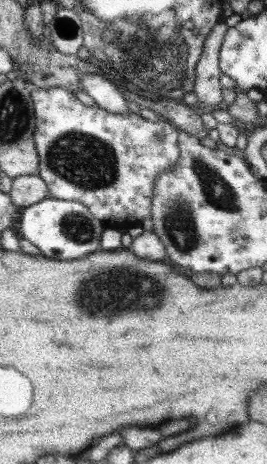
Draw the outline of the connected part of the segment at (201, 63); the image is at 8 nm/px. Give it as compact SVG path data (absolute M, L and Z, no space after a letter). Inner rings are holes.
M218 22L204 40L202 54L196 63L197 79L195 80L195 93L199 102L214 106L222 101L222 85L220 75L223 73L219 67L220 47L228 30L225 22Z

